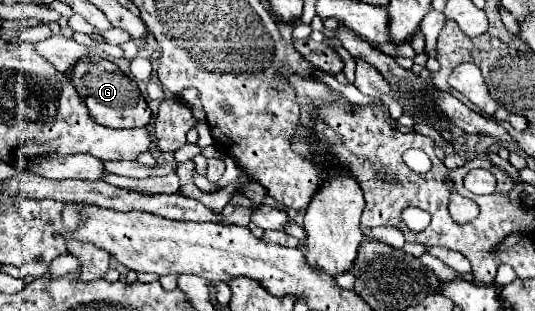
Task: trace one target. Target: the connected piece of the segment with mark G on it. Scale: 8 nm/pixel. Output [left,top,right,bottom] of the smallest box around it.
[72,56,152,128]

